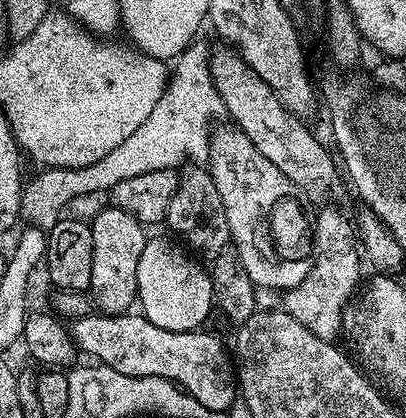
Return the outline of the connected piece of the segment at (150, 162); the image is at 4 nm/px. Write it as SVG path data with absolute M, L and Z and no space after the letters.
M201 40L193 41L175 59L170 70L168 87L162 92L162 100L154 104L146 124L142 124L130 135L110 156L102 156L102 160L90 164L86 168L54 168L41 169L37 178L23 183L20 196L20 218L27 225L37 226L39 230L50 231L54 224L65 213L64 206L72 202L72 198L80 198L83 194L96 194L99 190L111 191L114 184L122 180L130 180L130 176L142 176L145 172L159 170L176 170L183 167L187 158L207 155L210 125L222 114L224 102L220 99L218 88L212 79L210 65L210 46Z

